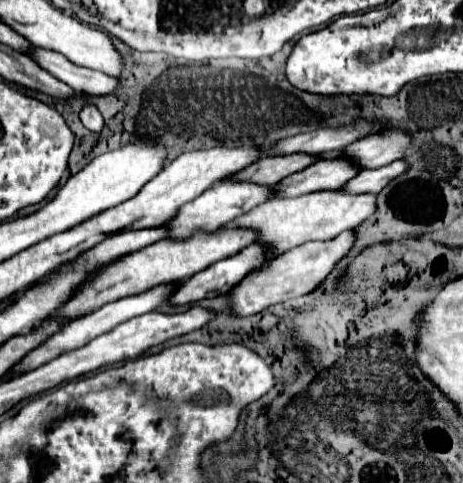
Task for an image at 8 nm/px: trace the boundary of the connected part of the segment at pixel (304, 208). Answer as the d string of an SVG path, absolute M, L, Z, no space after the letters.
M342 189L334 191L314 191L300 197L282 197L266 201L266 205L254 207L250 213L236 217L234 221L226 223L230 227L254 227L260 229L260 243L268 243L274 247L274 255L282 255L292 247L298 247L308 241L328 241L340 235L346 229L358 227L362 221L378 211L374 193L346 193Z

